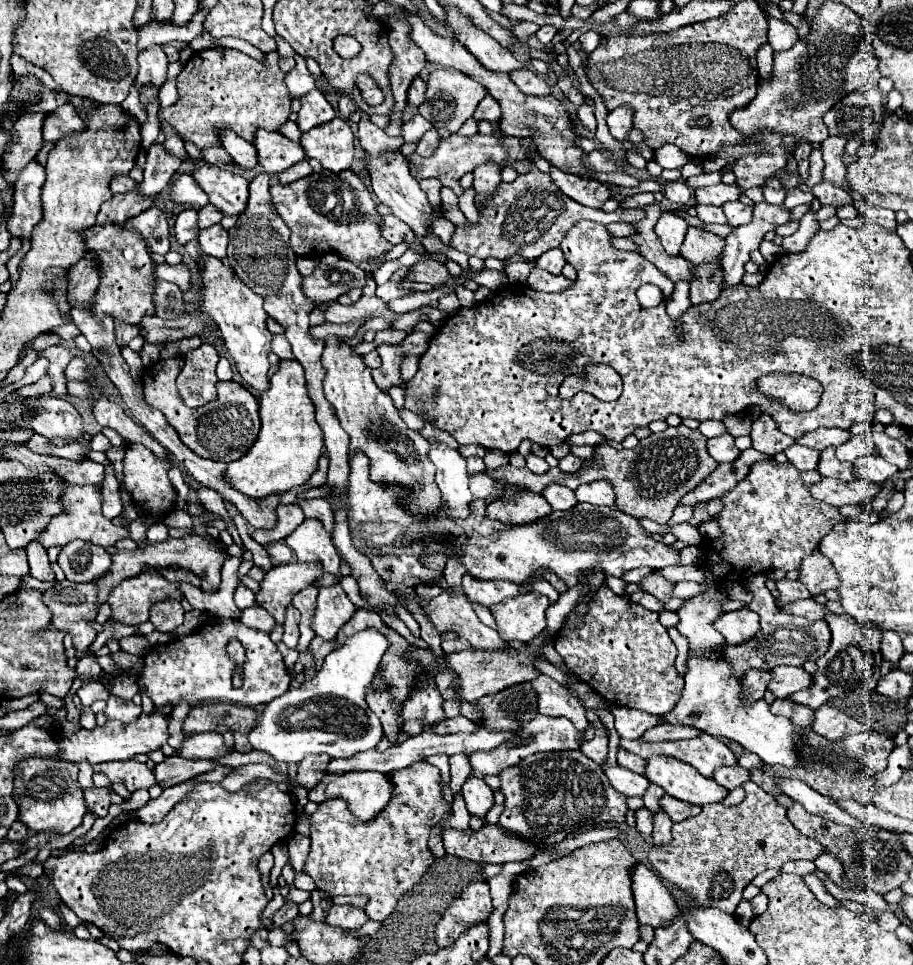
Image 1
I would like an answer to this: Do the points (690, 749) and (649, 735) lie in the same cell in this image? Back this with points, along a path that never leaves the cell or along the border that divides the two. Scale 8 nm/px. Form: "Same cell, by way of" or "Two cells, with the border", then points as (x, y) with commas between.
Two cells, with the border (641, 739), (643, 743), (669, 742), (683, 739), (692, 739), (696, 736), (699, 736), (699, 733)

